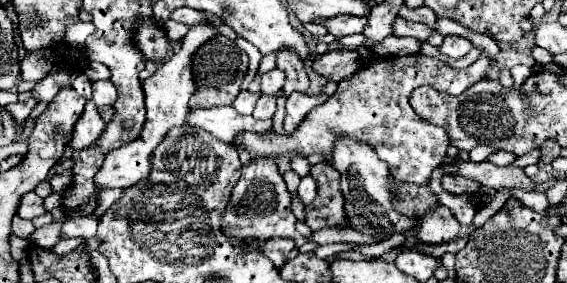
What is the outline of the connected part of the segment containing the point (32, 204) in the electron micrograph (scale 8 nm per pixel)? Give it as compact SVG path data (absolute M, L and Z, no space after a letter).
M26 193L22 197L22 203L18 207L18 217L22 219L34 219L34 217L40 217L44 215L44 199L38 197L36 193Z

